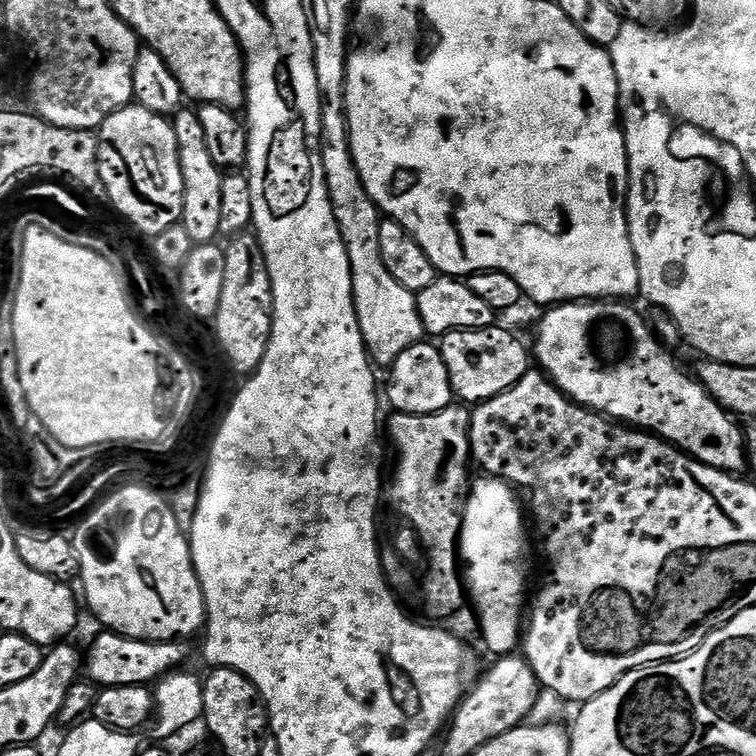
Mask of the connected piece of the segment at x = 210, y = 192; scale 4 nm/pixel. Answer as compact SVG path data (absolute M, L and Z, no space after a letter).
M181 110L175 113L172 129L178 138L180 165L184 179L184 209L180 215L182 232L193 245L211 244L220 236L220 215L222 214L222 182L225 173L210 156L206 146L206 133L202 130L199 111Z

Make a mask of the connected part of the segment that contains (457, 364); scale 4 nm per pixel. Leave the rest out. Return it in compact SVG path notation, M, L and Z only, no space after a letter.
M500 327L458 330L439 337L442 362L446 362L452 394L457 401L468 406L481 404L483 400L502 394L502 390L513 388L518 378L530 371L529 345L527 348L514 333Z

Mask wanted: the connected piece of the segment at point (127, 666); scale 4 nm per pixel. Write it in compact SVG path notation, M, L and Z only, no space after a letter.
M101 631L101 636L92 644L92 649L86 652L86 676L91 683L105 688L114 686L151 685L159 681L161 676L179 669L180 664L188 656L187 643L157 642L154 640L135 640L129 636L120 636L116 632Z

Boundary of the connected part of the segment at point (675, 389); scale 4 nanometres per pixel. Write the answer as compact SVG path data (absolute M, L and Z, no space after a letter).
M605 298L549 307L536 332L535 363L537 360L548 379L574 403L600 412L609 420L651 432L706 466L733 474L743 473L743 468L749 467L744 428L736 425L736 420L701 386L697 377L672 357L670 349L660 345L659 338L648 329L643 314L628 304L631 303L620 298Z

